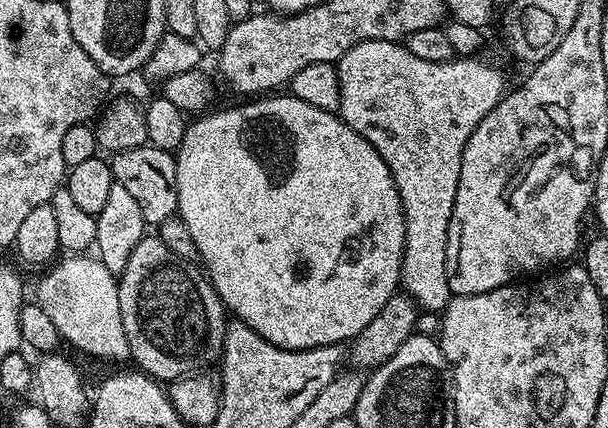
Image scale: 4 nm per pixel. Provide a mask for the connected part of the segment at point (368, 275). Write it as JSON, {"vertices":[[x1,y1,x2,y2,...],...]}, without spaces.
{"vertices":[[260,96,245,101,248,102,245,106,232,106,229,110,213,109,197,117,200,118,197,122,189,121,186,136,182,136,182,144,174,151,178,172,178,217,190,230,199,261,221,302,231,313,232,310,236,313,233,315,239,321,258,332,258,336,284,350,309,350,344,344,362,333,366,324,370,324,370,320,382,312,386,300,390,300,400,286,406,244,402,202,394,176,390,176,390,168,386,168,386,160,382,160,376,149,365,138,358,136,354,128,347,126,339,113,314,108,314,104,306,104,306,100,291,96,276,97,280,96]]}

